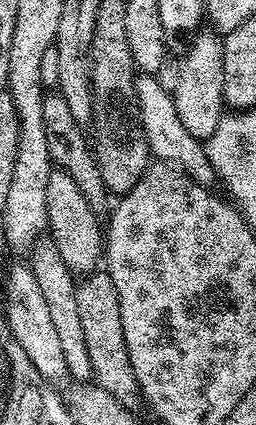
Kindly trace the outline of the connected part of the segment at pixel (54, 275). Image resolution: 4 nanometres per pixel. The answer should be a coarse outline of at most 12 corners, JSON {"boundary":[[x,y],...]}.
{"boundary":[[48,237],[28,252],[69,379],[93,379],[78,280]]}

